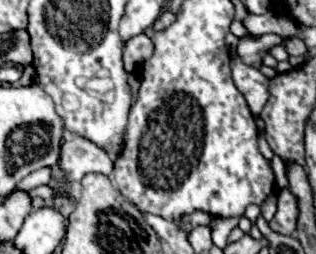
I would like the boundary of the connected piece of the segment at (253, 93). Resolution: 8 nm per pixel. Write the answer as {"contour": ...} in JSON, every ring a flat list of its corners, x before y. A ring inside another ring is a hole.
{"contour":[[232,52,232,56,230,56,230,70,232,70,232,80,234,80,236,88,244,94,252,114,258,116,270,98,270,94,268,94,270,80,258,68,250,68,250,66,242,64,242,60,238,60,236,52]]}

